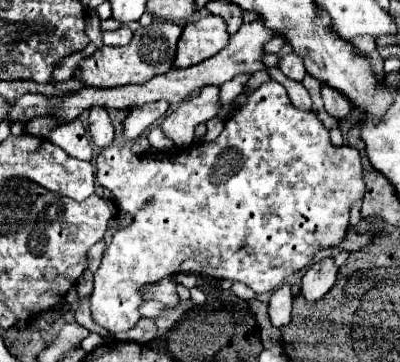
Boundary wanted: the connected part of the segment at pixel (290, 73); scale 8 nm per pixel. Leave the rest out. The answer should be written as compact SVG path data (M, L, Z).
M291 53L291 55L281 57L279 69L281 69L289 79L295 79L295 81L301 81L303 75L305 75L305 63L301 61L301 57L297 57L297 53Z

